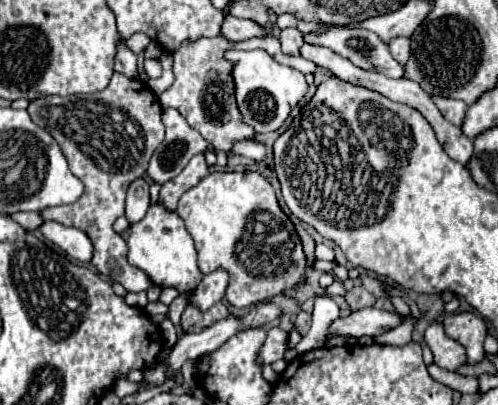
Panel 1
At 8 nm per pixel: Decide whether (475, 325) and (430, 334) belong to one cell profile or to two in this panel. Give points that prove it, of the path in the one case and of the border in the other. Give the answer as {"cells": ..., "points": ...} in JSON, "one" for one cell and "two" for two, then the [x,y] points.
{"cells":"two","points":[[440,321],[444,325],[446,335],[465,347],[467,364]]}

